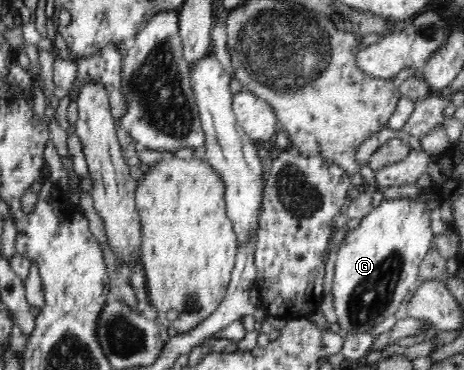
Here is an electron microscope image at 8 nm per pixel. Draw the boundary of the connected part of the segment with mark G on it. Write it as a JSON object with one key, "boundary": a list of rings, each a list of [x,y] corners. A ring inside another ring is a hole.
{"boundary":[[[419,198],[384,199],[379,206],[371,207],[358,226],[347,232],[337,250],[332,284],[333,308],[338,318],[341,335],[365,334],[385,318],[402,312],[409,289],[414,287],[419,265],[429,252],[434,238],[431,219]]]}

